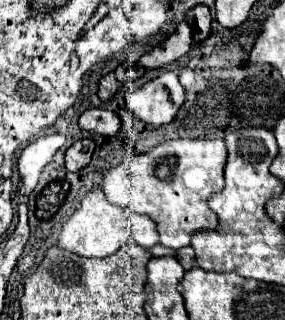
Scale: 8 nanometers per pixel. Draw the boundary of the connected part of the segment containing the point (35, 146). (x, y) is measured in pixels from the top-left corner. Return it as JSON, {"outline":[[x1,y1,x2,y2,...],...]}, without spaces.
{"outline":[[50,134,50,136,40,136,38,140,30,142,18,158,18,172,22,178,22,184,25,191,30,191,36,186,38,176,42,168,52,160,56,150,66,142,62,134]]}

